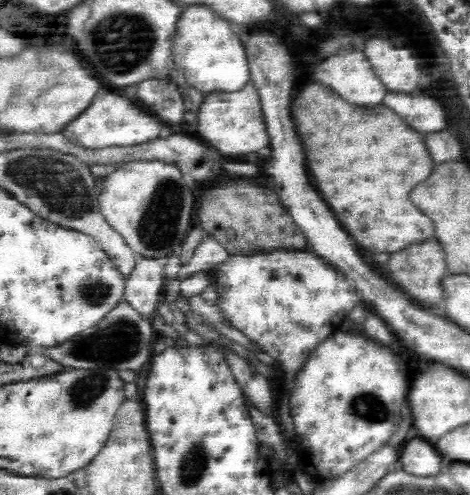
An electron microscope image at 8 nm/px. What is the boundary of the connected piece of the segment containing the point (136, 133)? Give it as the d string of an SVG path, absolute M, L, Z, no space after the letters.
M104 86L104 88L100 88L100 92L96 92L96 100L92 102L92 106L86 108L86 112L79 114L72 124L66 124L61 133L70 142L78 144L78 146L97 149L142 144L148 142L148 140L158 138L160 130L162 130L162 124L156 118L144 114L126 96L114 94L112 90L108 90Z

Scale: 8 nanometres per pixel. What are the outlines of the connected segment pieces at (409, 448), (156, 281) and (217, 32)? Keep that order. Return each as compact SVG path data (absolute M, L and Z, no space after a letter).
M410 434L400 446L399 460L403 471L414 476L429 477L440 472L440 454L434 445L416 435Z
M143 258L136 260L132 274L124 277L124 299L134 311L146 320L152 319L152 314L158 310L158 298L163 293L165 278L162 274L163 263L159 259Z
M206 6L182 10L172 44L175 68L184 74L190 87L203 95L210 92L238 92L251 80L244 42L230 30L230 24Z

